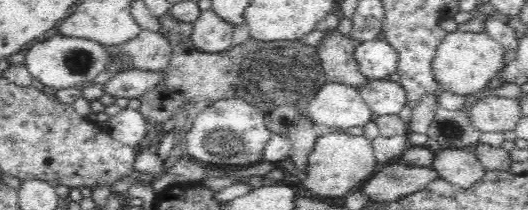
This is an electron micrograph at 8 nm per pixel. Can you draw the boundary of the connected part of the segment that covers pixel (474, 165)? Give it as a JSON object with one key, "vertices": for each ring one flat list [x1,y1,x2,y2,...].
{"vertices":[[472,147,443,149,435,155,431,166,438,171,440,178,462,188,472,187,486,172]]}

